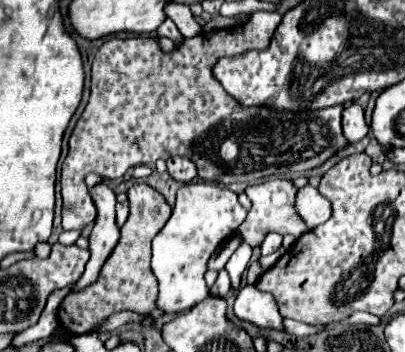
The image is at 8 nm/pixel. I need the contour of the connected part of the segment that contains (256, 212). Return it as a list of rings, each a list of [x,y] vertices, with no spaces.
[[[272,179],[272,181],[264,181],[260,185],[252,185],[246,189],[246,195],[252,201],[252,209],[248,211],[248,217],[244,219],[244,223],[238,227],[238,233],[252,248],[259,247],[266,235],[272,231],[280,233],[280,235],[290,233],[294,237],[300,237],[308,231],[304,221],[294,211],[296,191],[298,189],[288,179]]]

